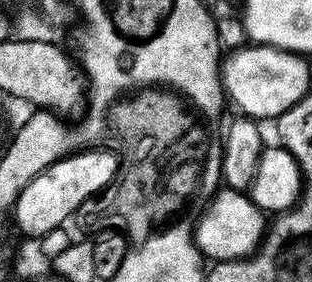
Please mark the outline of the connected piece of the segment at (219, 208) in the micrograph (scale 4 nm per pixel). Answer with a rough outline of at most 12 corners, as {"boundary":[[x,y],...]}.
{"boundary":[[220,188],[193,225],[212,262],[249,257],[265,213],[246,192]]}

